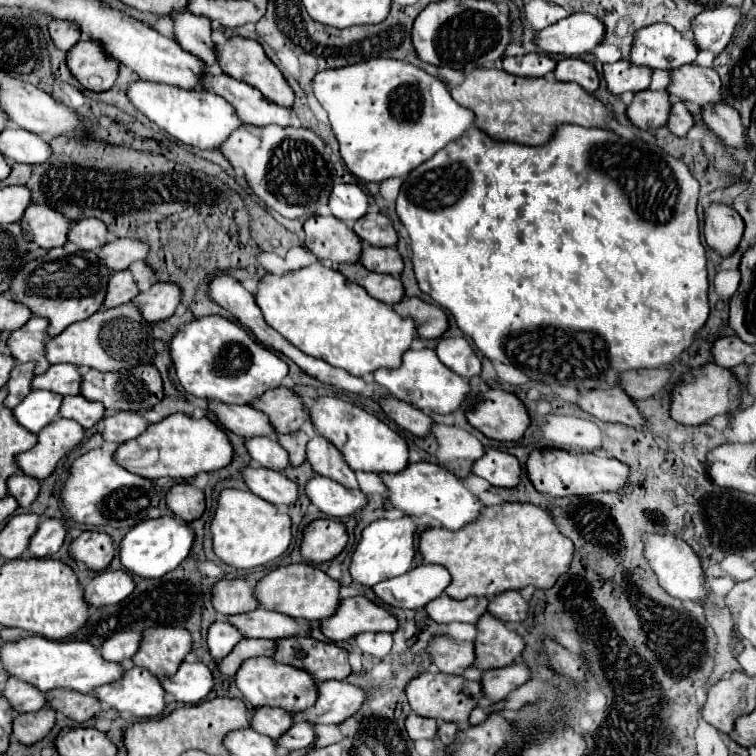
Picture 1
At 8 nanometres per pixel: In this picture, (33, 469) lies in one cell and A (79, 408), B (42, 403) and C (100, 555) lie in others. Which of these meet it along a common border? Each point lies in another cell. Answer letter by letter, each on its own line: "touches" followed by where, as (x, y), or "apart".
A: touches (74, 420)
B: touches (47, 425)
C: apart

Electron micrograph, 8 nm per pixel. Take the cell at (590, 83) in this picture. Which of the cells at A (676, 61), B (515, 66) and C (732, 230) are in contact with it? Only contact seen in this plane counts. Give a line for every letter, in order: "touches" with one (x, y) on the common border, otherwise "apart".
A: apart
B: touches (555, 68)
C: apart

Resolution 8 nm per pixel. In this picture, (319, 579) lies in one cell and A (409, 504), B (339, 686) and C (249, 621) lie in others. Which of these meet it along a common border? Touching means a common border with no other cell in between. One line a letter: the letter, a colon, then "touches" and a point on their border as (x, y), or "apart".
A: apart
B: apart
C: touches (285, 613)

